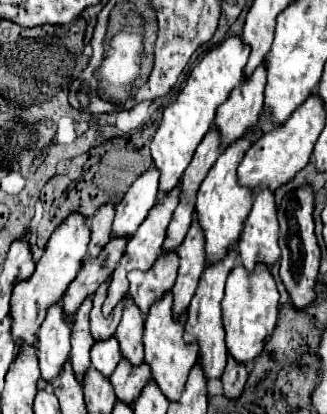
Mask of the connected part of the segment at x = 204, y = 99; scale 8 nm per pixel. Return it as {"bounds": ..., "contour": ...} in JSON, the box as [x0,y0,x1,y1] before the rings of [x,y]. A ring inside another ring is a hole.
{"bounds":[150,37,248,203],"contour":[[[228,37],[224,43],[220,43],[216,49],[210,49],[202,57],[202,61],[192,69],[186,87],[178,93],[176,101],[166,105],[162,123],[150,143],[150,155],[154,167],[160,171],[158,203],[164,199],[166,193],[170,193],[180,183],[180,177],[188,167],[188,161],[192,159],[196,145],[200,145],[204,133],[208,133],[208,129],[212,127],[218,105],[222,105],[228,99],[228,93],[232,93],[236,85],[240,85],[246,61],[248,61],[248,47],[242,43],[240,37]]]}

